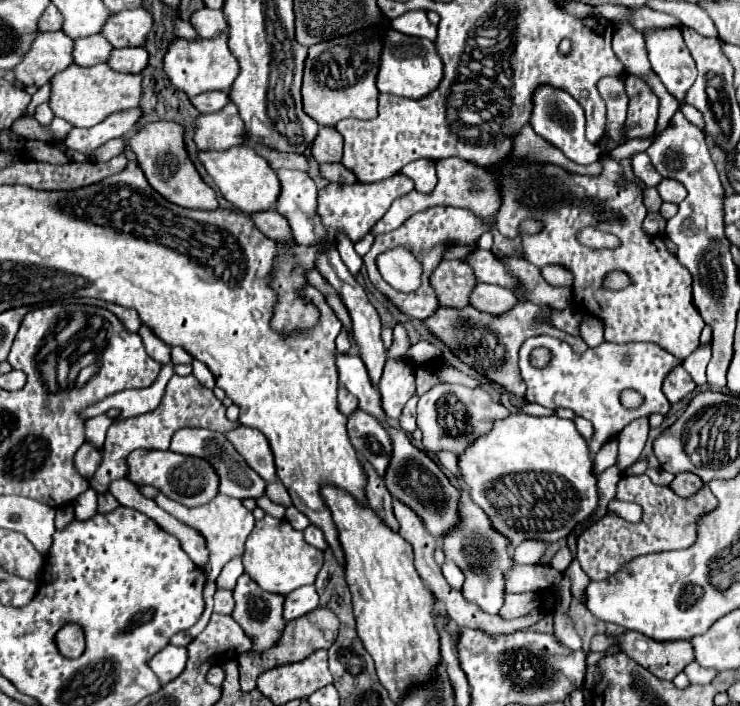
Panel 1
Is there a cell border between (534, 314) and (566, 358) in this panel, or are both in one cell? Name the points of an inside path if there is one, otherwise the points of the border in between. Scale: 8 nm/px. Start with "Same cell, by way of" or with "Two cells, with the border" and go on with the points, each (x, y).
Two cells, with the border (523, 399), (526, 394), (526, 384), (521, 376), (518, 363), (521, 346), (527, 338), (549, 335), (569, 344), (577, 354), (583, 354), (588, 348)

